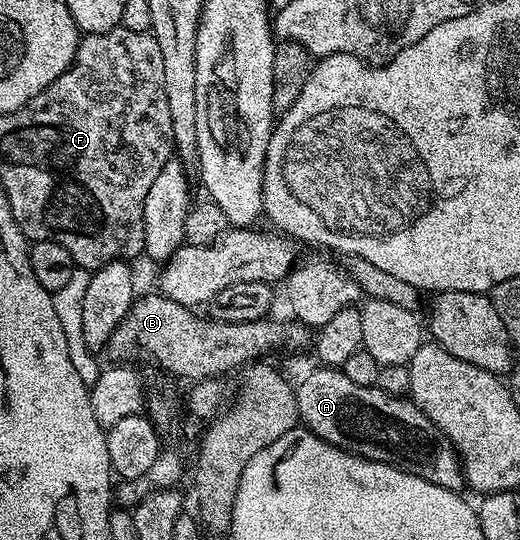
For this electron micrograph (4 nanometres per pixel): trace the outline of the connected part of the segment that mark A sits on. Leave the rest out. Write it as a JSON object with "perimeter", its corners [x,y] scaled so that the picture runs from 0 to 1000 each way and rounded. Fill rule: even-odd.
{"perimeter":[[[608,678],[579,711],[567,713],[567,722],[577,785],[612,811],[640,822],[644,830],[654,830],[662,837],[681,837],[688,844],[702,844],[708,852],[756,859],[760,867],[796,878],[835,900],[863,904],[867,911],[885,911],[894,902],[892,869],[869,820],[833,789],[827,774],[819,774],[819,767],[802,748],[794,748],[790,739],[752,733],[727,717],[687,715],[646,678]],[[754,807],[769,815],[769,830],[777,837],[754,837]]]}

